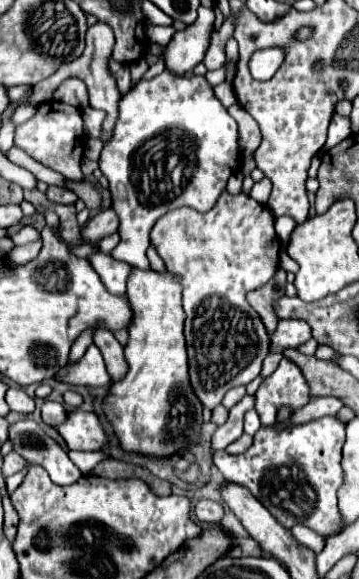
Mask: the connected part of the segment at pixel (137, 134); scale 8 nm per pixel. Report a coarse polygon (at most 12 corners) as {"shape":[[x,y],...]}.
{"shape":[[204,76],[120,98],[98,166],[136,198],[110,256],[146,270],[150,230],[210,210],[240,170]]}

